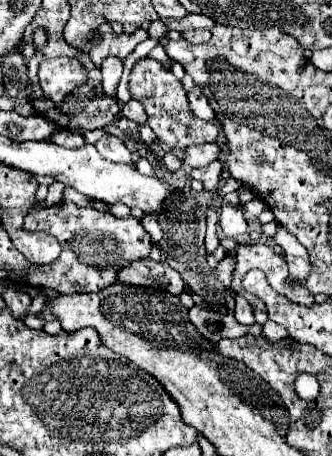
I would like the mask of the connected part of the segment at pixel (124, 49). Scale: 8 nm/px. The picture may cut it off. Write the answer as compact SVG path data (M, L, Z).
M103 23L97 27L97 31L103 35L103 41L91 49L91 59L93 63L99 67L101 61L107 57L107 55L117 55L121 59L125 59L133 49L135 45L139 45L143 39L147 39L147 33L137 29L133 35L117 35L109 23Z

